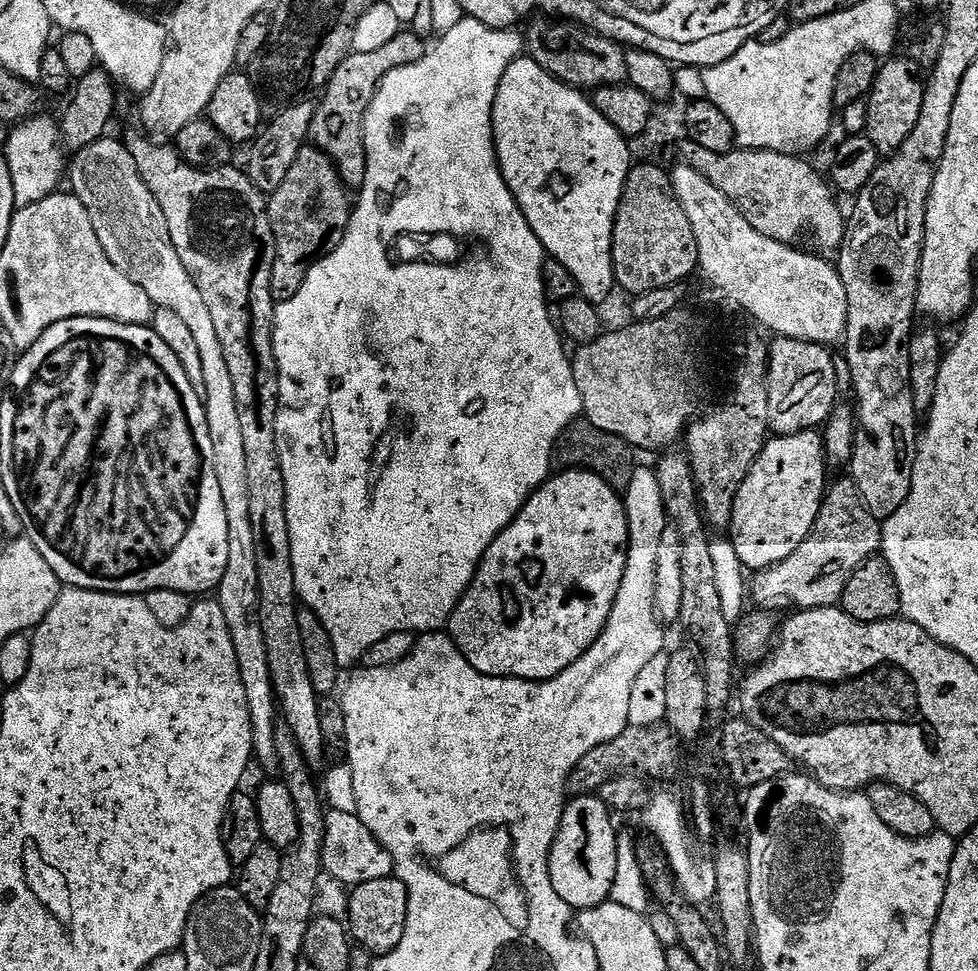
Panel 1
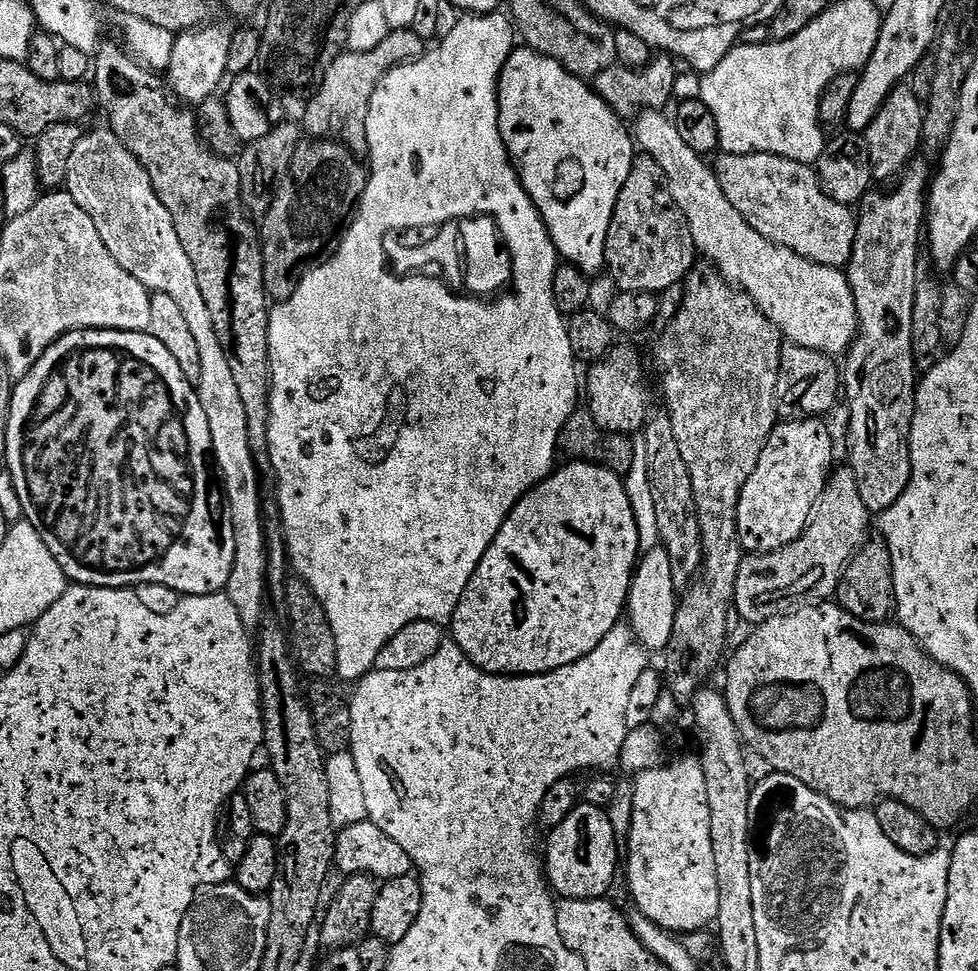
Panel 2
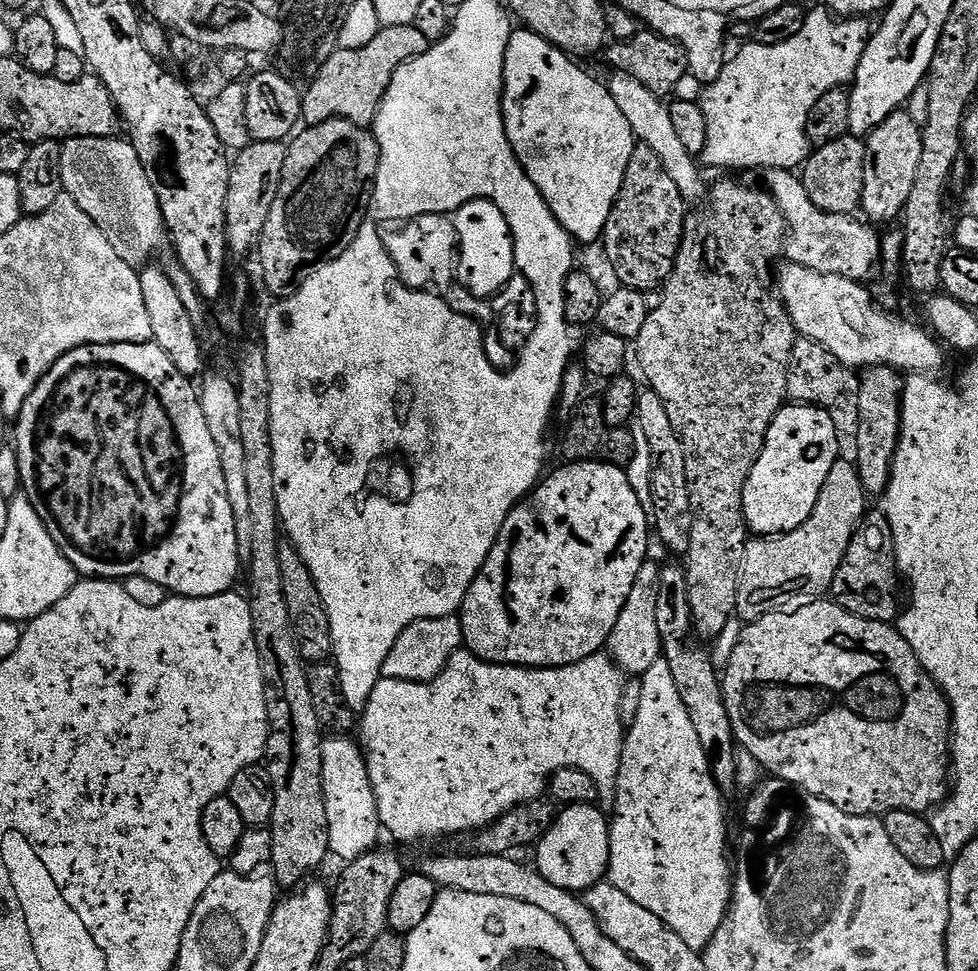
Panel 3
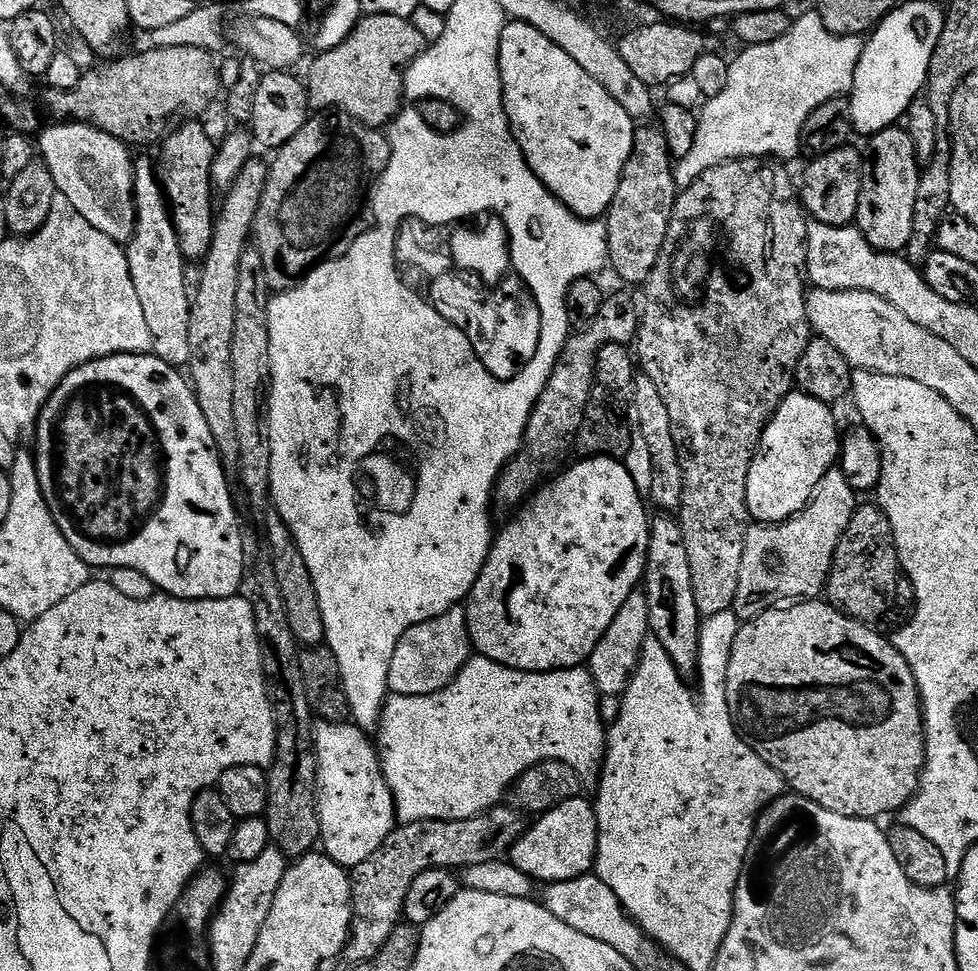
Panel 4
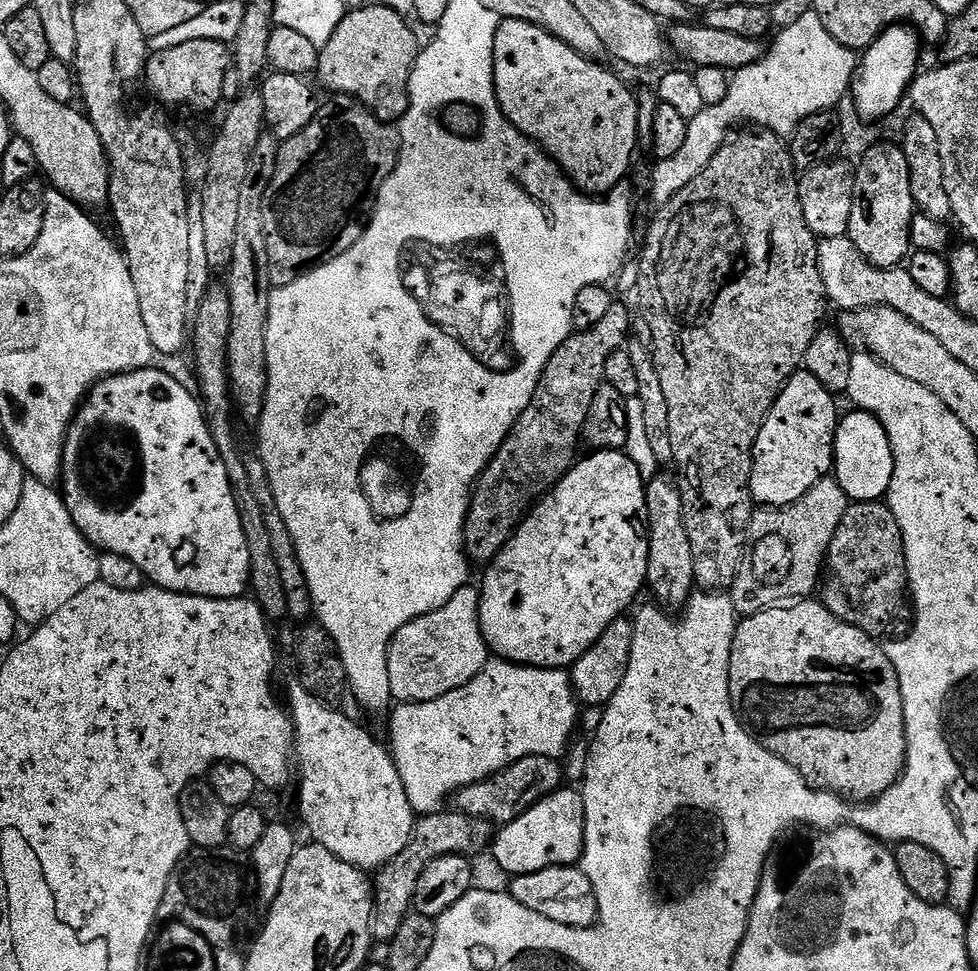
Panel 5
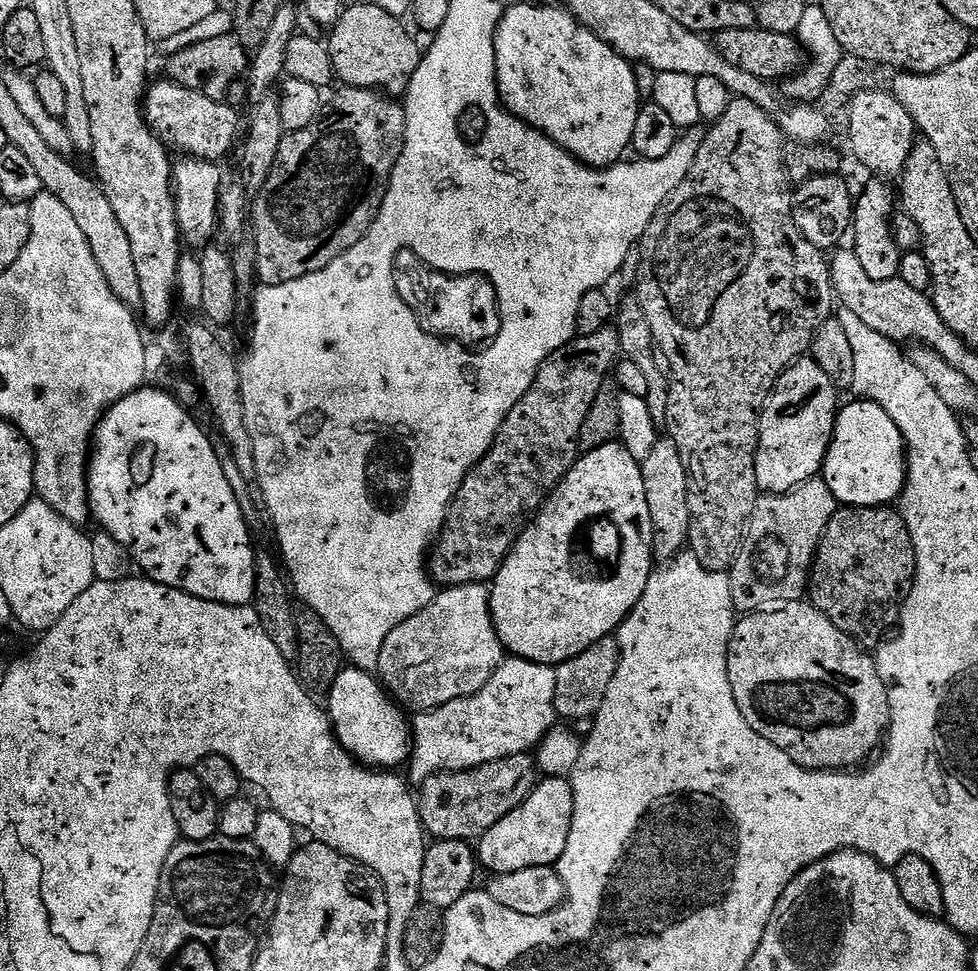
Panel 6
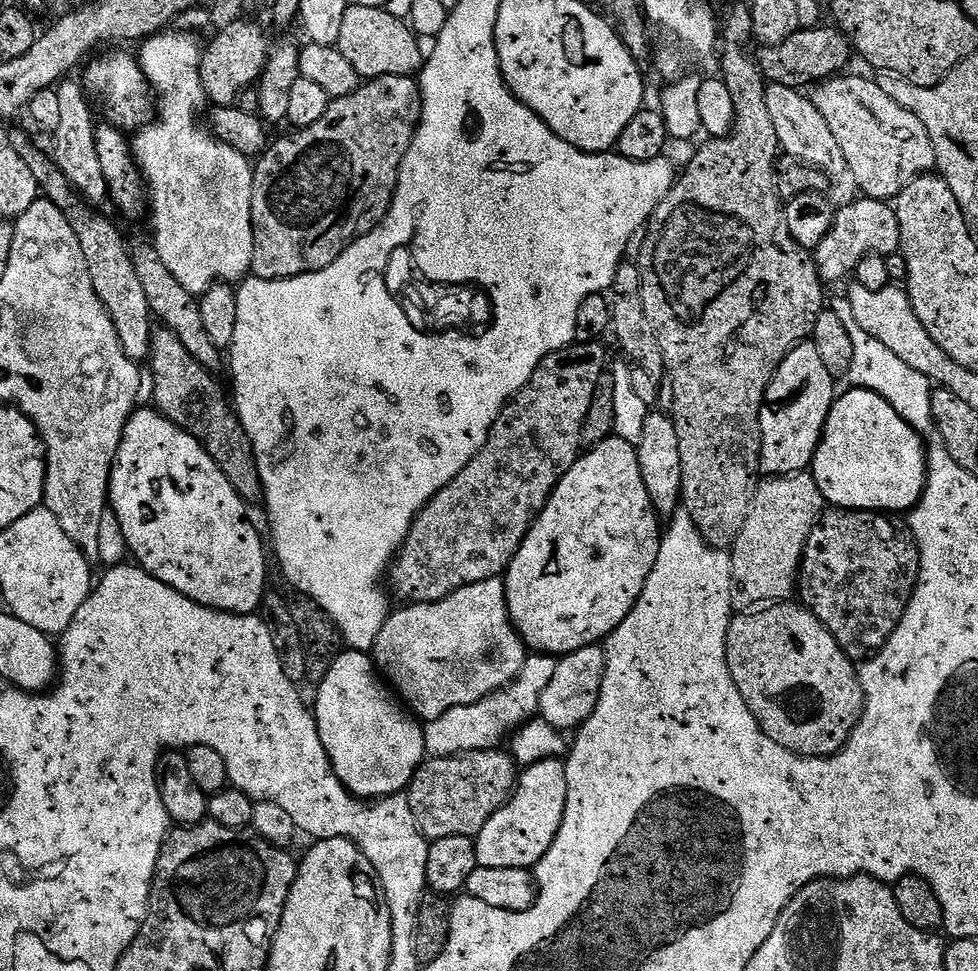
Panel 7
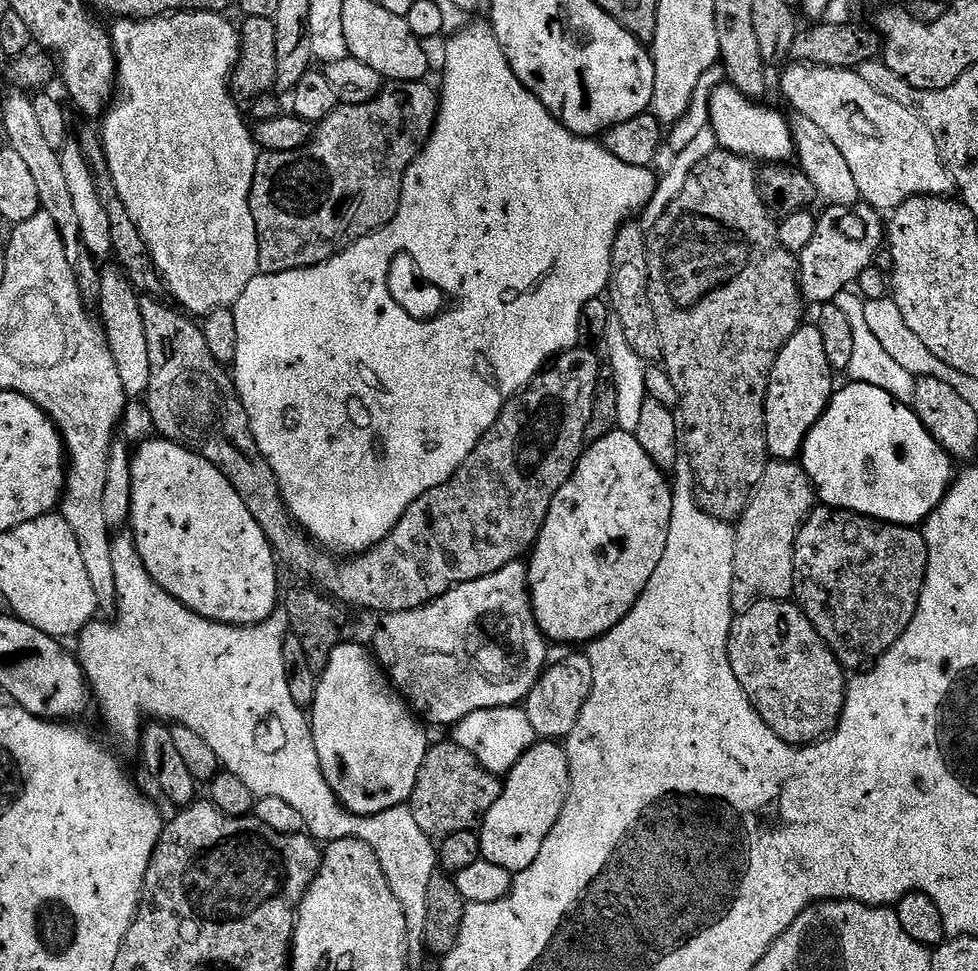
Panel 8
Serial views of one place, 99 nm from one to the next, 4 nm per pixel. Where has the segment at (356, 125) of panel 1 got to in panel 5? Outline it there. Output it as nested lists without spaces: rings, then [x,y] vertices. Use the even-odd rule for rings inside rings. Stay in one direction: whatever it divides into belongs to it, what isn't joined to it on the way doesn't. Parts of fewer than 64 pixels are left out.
[[[382,5],[353,8],[345,11],[342,22],[338,22],[338,30],[334,30],[330,42],[326,42],[326,46],[319,49],[320,57],[316,63],[314,76],[315,79],[320,79],[322,87],[329,88],[329,93],[354,98],[363,108],[371,110],[382,122],[396,124],[403,120],[408,109],[410,74],[421,51],[417,39],[414,38],[411,23],[403,15]]]

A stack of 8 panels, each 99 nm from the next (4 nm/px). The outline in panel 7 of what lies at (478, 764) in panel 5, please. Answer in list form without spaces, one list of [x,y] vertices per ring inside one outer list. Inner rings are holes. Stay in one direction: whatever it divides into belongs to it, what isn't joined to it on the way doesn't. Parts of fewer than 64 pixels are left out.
[[[532,654],[525,659],[522,670],[514,680],[504,687],[499,688],[484,700],[474,702],[470,706],[458,706],[454,710],[446,710],[437,720],[429,720],[423,725],[425,736],[425,750],[429,757],[433,756],[458,756],[461,752],[483,752],[497,747],[500,739],[516,732],[517,729],[537,715],[540,711],[540,695],[546,690],[550,678],[554,678],[556,660],[547,654]]]

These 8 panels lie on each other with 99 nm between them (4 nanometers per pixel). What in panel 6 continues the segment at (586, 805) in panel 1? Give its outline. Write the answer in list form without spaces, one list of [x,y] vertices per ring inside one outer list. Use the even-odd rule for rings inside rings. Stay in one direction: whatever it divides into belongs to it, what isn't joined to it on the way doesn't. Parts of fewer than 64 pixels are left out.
[[[549,776],[541,779],[536,789],[506,818],[494,822],[490,830],[481,836],[478,841],[478,864],[481,869],[489,868],[489,873],[510,874],[514,870],[526,870],[527,868],[551,868],[559,864],[562,854],[566,850],[566,842],[570,838],[570,826],[576,809],[576,793],[567,779]]]

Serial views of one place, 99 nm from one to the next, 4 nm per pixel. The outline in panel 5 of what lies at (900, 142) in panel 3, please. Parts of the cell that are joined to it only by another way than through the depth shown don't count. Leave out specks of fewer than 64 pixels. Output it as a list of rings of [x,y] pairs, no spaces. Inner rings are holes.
[[[899,143],[876,144],[864,152],[860,165],[855,165],[856,185],[854,186],[854,210],[850,210],[850,226],[847,238],[854,242],[858,254],[866,258],[875,268],[899,268],[907,261],[913,251],[910,226],[918,209],[914,202],[914,194],[910,190],[910,168],[906,162],[906,154]]]

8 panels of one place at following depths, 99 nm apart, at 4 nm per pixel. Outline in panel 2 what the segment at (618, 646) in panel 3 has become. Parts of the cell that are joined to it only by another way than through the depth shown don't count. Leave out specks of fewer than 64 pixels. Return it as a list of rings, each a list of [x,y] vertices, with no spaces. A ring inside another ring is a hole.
[[[662,546],[647,549],[641,555],[636,572],[632,575],[626,609],[627,623],[641,646],[649,650],[667,649],[670,634],[674,634],[677,603],[678,589],[674,586],[674,578],[670,574],[670,554]]]

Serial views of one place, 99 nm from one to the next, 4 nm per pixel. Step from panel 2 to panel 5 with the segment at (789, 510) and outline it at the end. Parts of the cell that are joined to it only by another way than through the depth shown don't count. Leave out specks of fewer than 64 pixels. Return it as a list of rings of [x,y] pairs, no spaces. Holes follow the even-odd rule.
[[[807,370],[795,372],[784,383],[784,389],[778,394],[774,406],[768,411],[764,419],[762,430],[756,439],[756,445],[752,451],[752,499],[757,505],[766,508],[785,508],[787,504],[798,502],[814,482],[829,475],[834,468],[834,442],[836,441],[836,426],[838,423],[838,411],[836,412],[837,397],[814,378]]]

